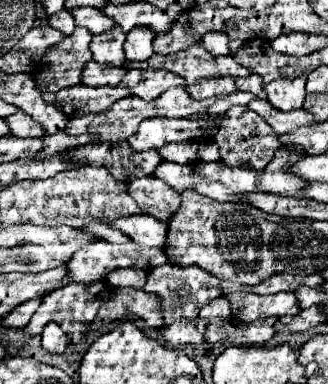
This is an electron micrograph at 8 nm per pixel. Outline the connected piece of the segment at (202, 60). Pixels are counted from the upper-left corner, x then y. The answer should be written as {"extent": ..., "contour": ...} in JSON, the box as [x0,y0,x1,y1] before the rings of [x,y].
{"extent":[136,43,252,87],"contour":[[[196,43],[180,53],[172,53],[172,57],[156,57],[152,55],[144,65],[136,65],[136,69],[168,69],[180,75],[186,81],[186,87],[210,79],[210,77],[248,77],[252,71],[244,69],[234,61],[234,57],[214,57],[210,55],[202,43]]]}

